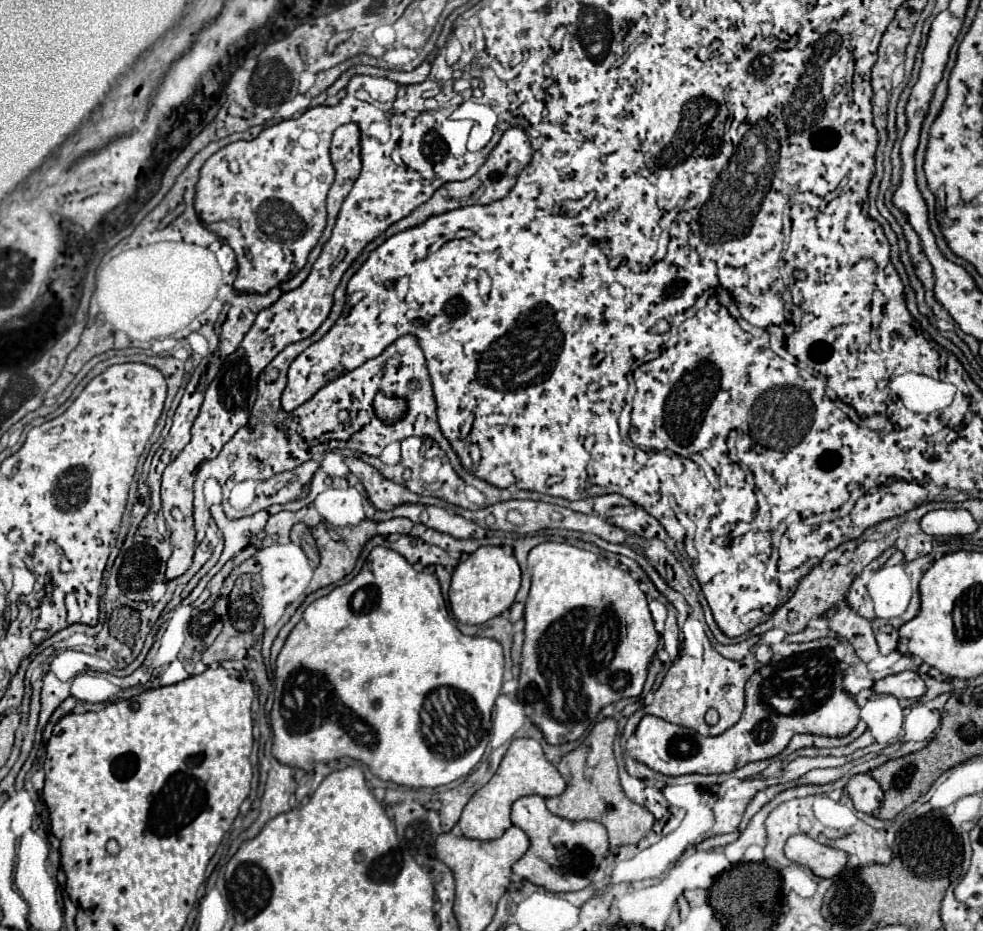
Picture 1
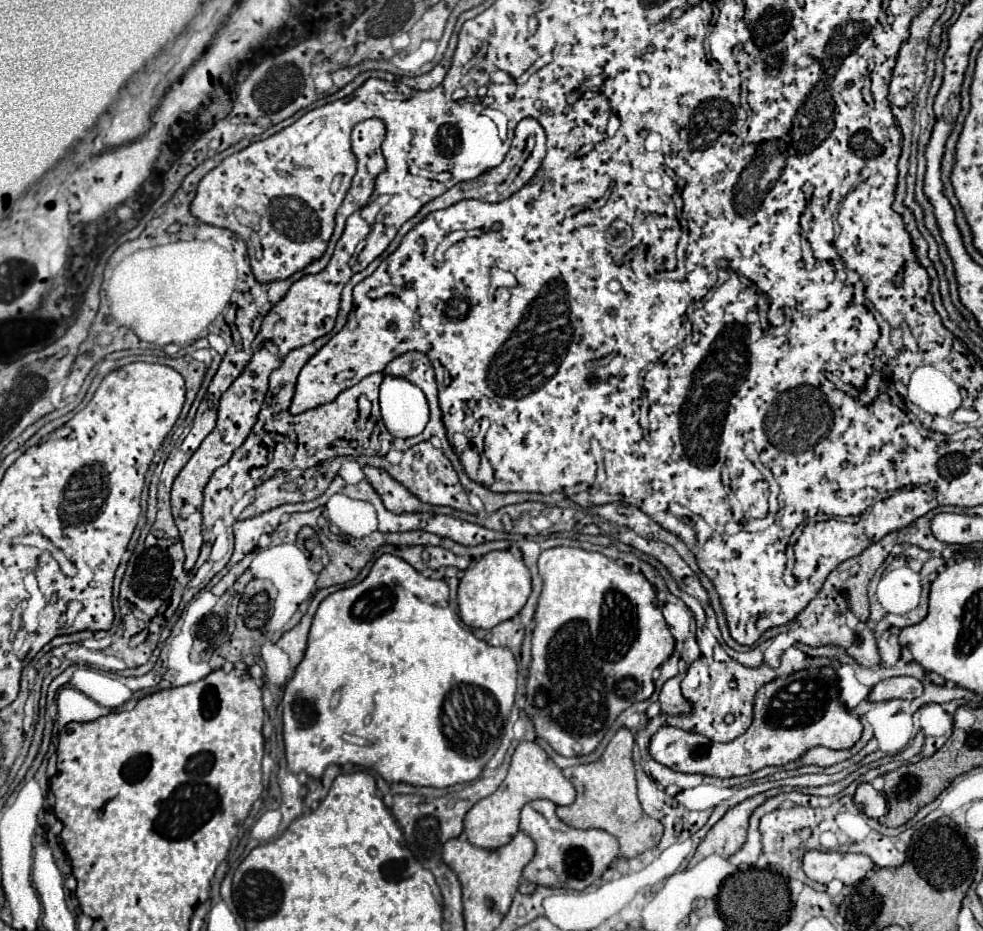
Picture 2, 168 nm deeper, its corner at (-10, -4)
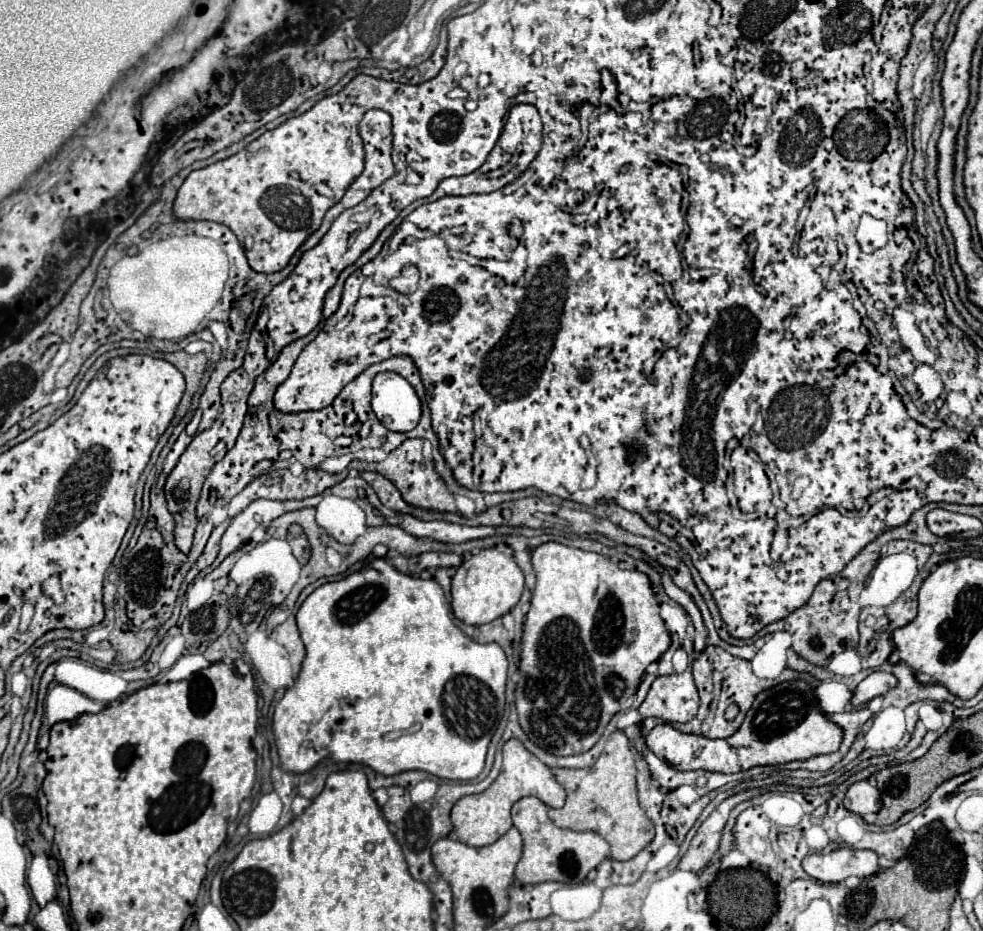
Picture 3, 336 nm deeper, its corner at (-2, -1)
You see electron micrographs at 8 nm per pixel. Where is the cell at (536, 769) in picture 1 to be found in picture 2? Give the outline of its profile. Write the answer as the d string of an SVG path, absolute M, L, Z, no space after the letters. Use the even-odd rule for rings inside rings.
M522 741L512 755L512 763L502 785L492 795L480 799L466 813L464 833L472 845L482 847L482 849L496 849L510 843L512 837L518 833L520 809L526 803L534 799L548 799L554 805L570 805L574 797L576 797L574 785L562 775L562 769L556 767L552 759L548 759L546 751L534 741Z

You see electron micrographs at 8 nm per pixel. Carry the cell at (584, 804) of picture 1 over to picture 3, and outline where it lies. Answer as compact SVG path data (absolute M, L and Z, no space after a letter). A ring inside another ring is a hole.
M616 730L604 746L604 752L590 768L554 770L556 780L566 788L566 804L558 810L548 810L550 820L560 828L592 830L610 844L614 860L630 860L644 850L654 838L654 824L638 806L636 798L636 766L630 742L622 730Z

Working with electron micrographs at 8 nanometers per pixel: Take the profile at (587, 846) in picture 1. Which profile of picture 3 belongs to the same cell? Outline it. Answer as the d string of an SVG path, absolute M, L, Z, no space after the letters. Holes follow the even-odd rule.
M534 796L522 798L512 806L514 828L522 834L524 854L516 866L516 880L522 884L540 884L540 882L582 882L588 872L596 868L604 858L608 858L610 846L596 832L574 832L558 828L548 818L548 808Z

